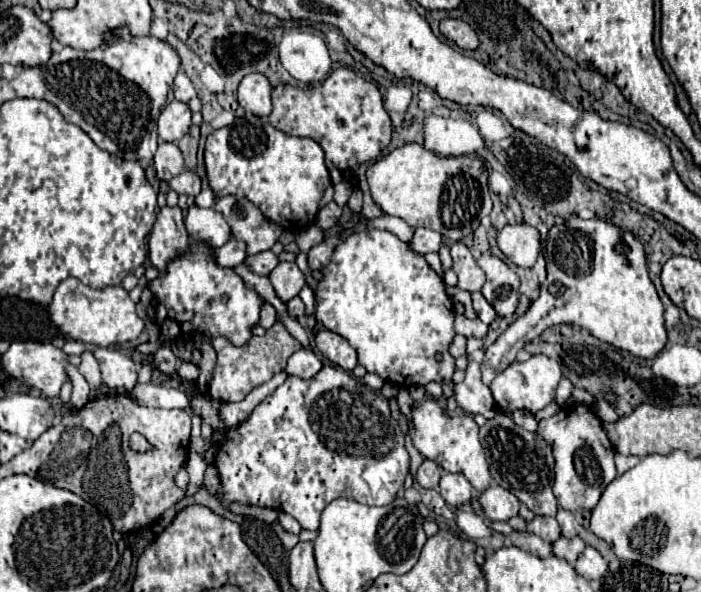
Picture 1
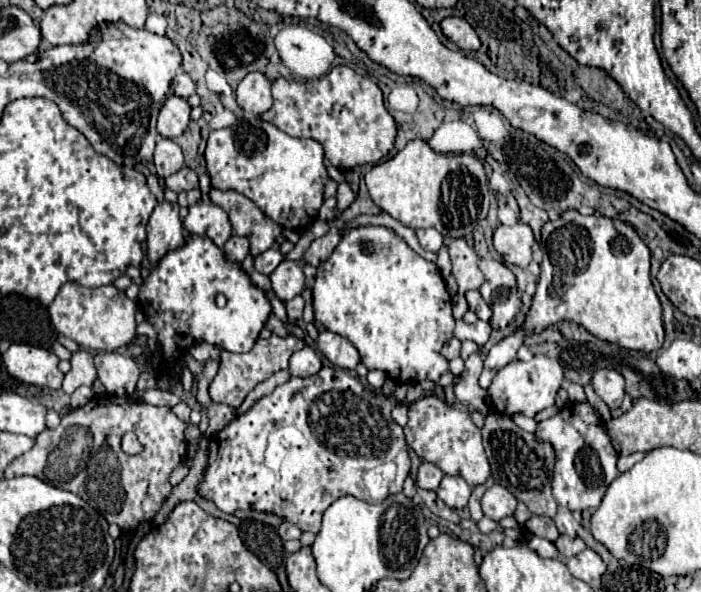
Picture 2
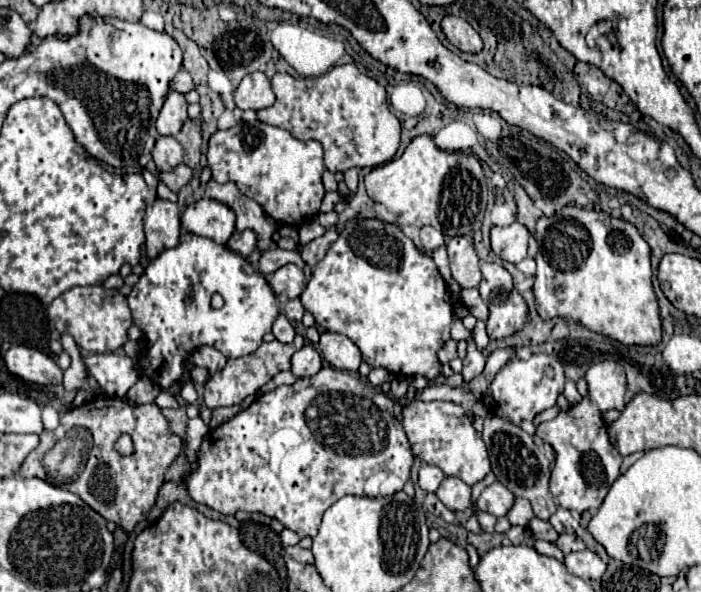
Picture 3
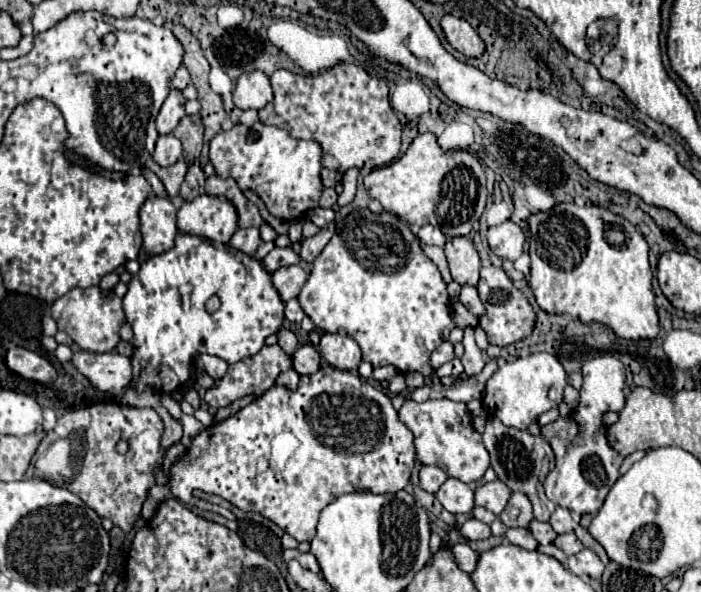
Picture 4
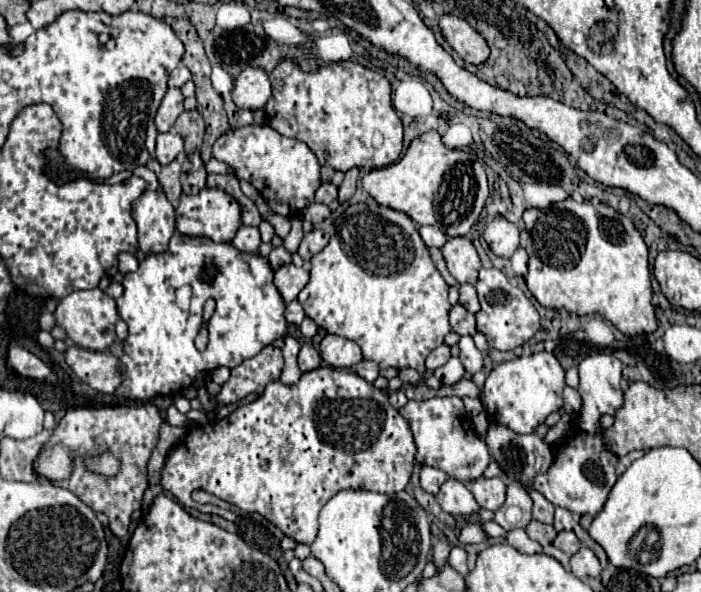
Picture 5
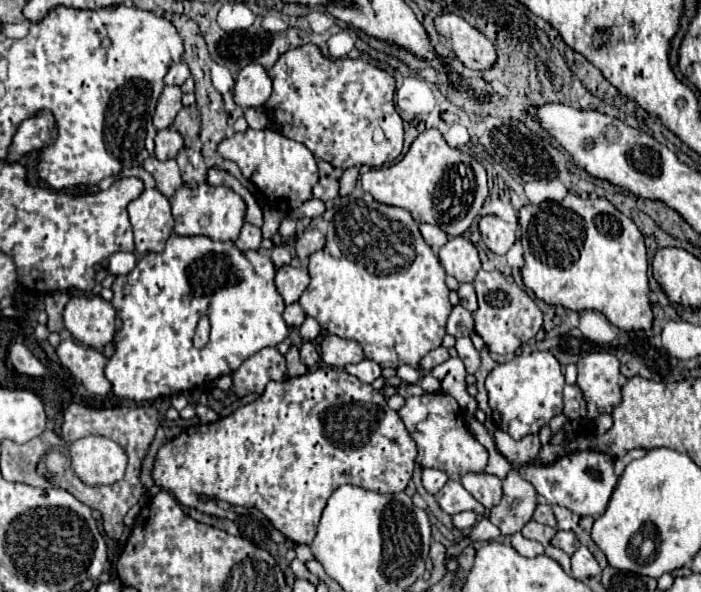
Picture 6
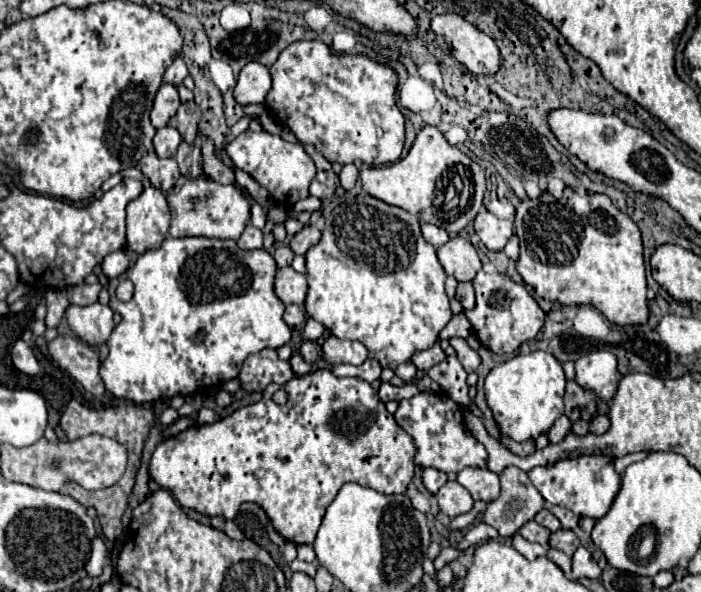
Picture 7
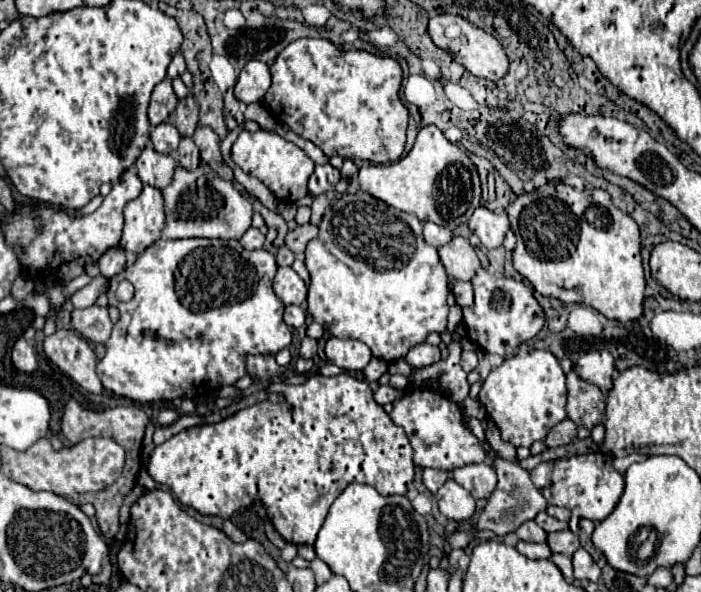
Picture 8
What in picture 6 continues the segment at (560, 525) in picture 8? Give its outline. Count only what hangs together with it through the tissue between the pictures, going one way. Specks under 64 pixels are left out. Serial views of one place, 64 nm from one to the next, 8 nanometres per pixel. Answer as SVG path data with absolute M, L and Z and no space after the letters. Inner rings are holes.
M538 504L532 518L536 522L540 522L540 524L546 524L546 526L556 528L556 518L554 518L554 512L552 512L552 506L550 504Z

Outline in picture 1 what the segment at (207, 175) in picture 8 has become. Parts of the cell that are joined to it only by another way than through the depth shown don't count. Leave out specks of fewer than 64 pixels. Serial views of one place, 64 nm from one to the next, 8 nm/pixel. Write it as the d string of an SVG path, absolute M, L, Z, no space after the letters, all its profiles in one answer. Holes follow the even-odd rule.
M192 206L188 210L188 216L184 218L188 234L192 236L194 242L198 244L208 244L208 246L222 246L230 238L230 228L220 212L214 208L198 208Z

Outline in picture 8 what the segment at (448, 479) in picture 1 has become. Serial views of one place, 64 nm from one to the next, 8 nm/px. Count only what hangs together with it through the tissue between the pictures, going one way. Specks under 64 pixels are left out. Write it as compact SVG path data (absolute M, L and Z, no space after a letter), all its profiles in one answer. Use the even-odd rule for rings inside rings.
M448 480L436 492L436 500L438 500L440 512L446 518L456 520L456 522L468 520L476 512L476 500L472 498L472 494L468 490L464 490L460 484L456 484L454 480Z

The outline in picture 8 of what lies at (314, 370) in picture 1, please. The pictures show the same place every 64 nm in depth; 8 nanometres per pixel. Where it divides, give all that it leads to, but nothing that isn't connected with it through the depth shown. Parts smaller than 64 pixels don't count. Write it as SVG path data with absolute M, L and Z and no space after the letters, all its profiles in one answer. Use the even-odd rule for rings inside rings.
M306 336L300 346L300 356L302 358L316 358L316 350L318 350L318 342L314 338Z

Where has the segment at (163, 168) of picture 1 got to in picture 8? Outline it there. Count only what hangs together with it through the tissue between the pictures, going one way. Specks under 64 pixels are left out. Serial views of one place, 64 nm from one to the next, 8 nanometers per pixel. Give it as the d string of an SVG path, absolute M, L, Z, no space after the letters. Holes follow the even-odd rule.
M168 122L152 130L152 144L154 144L154 150L160 154L174 154L178 148L178 142L180 142L180 134Z

